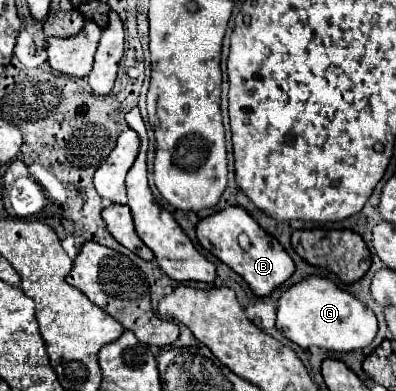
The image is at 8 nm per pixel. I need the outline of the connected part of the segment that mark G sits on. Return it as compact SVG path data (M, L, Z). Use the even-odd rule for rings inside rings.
M309 277L289 287L277 305L277 329L283 337L303 349L319 347L325 351L345 353L367 347L377 335L377 319L351 293L339 289L333 281L323 277Z

